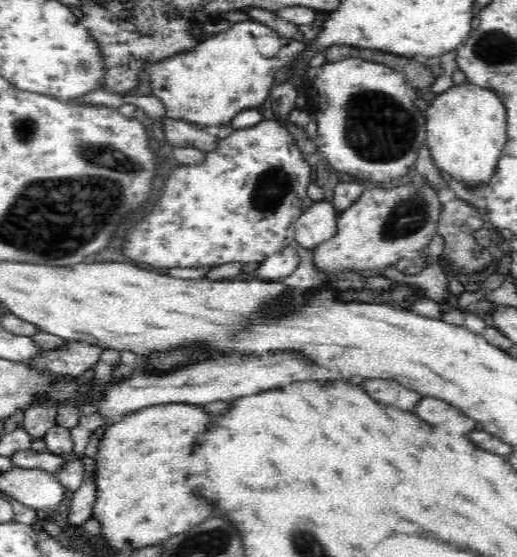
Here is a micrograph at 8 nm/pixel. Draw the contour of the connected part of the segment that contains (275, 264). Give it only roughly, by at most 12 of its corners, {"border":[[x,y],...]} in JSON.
{"border":[[292,245],[266,257],[250,270],[277,281],[291,275],[299,262]]}

